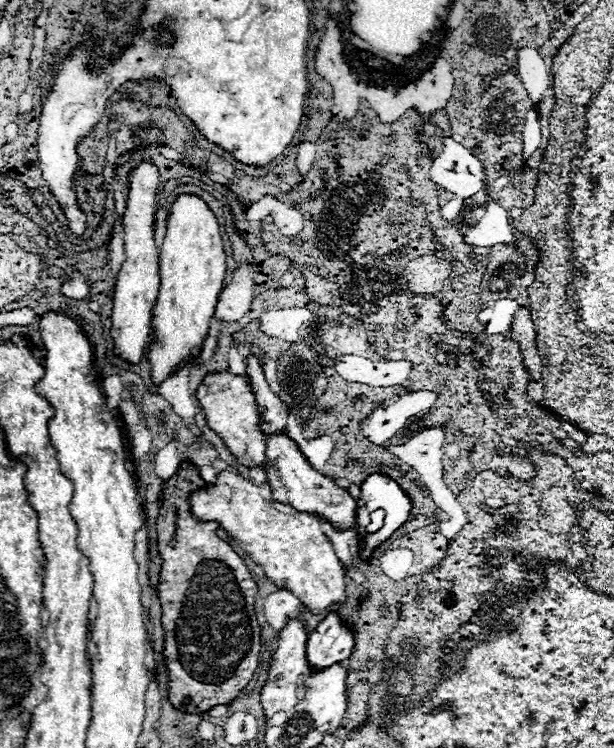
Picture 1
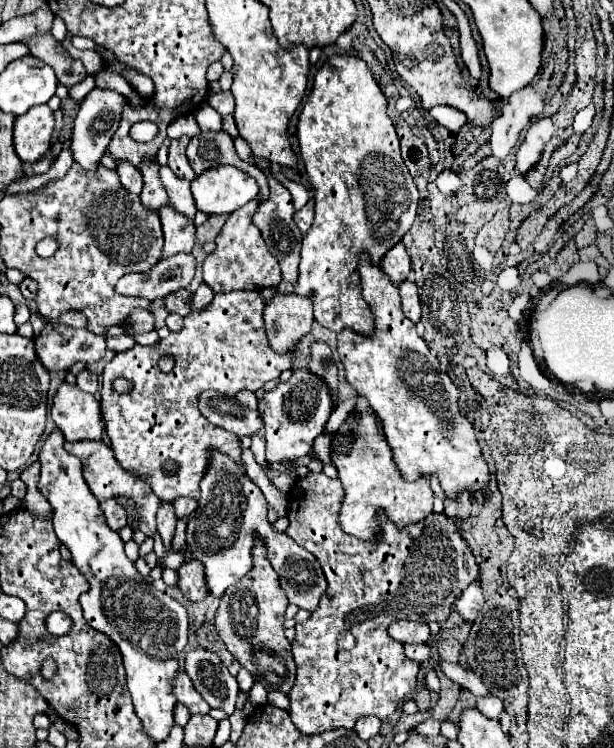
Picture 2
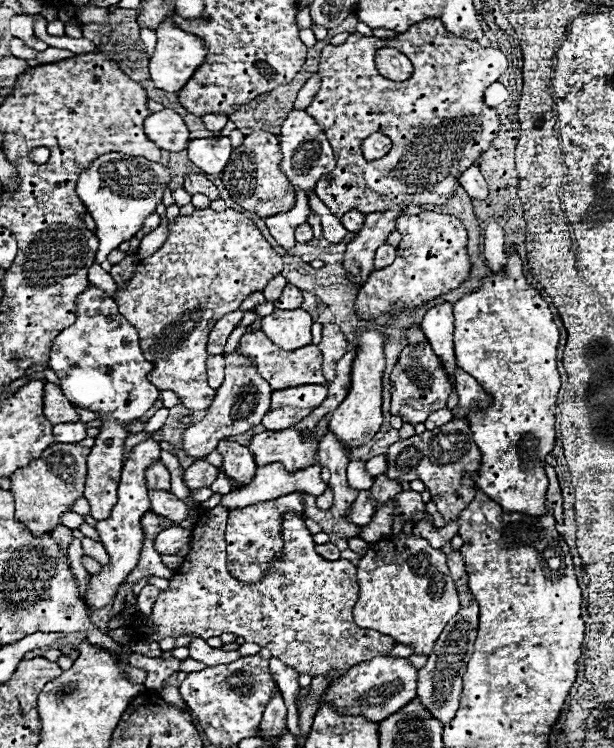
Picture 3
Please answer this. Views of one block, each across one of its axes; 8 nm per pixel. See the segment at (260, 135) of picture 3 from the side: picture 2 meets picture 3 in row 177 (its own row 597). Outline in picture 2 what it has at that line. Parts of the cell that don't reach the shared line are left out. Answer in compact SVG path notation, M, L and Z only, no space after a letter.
M260 536L254 538L252 560L254 568L240 580L238 590L226 590L220 598L214 624L230 654L254 676L256 682L262 682L266 690L280 690L288 694L296 674L290 642L286 640L282 626L288 600L278 584L278 574L266 560L266 546Z

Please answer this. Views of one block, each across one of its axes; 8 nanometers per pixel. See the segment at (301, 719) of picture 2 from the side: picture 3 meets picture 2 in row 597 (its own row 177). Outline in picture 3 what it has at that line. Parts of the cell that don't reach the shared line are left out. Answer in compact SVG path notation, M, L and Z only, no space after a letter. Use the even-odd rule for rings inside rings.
M428 18L420 24L410 26L406 32L396 34L394 38L374 38L362 36L358 32L350 34L350 38L340 46L326 46L318 74L324 76L320 80L320 90L312 98L312 104L306 108L318 126L326 132L330 146L334 148L334 156L338 160L338 168L322 178L322 184L316 184L316 196L334 212L334 216L342 218L346 212L356 209L363 214L370 212L386 212L394 206L444 206L450 196L456 192L458 176L470 164L478 162L486 148L490 148L500 120L494 108L484 104L484 90L494 84L508 68L506 56L496 48L484 48L476 40L464 40L450 34L440 20ZM378 48L396 48L404 52L414 72L408 82L392 82L378 74L374 68L374 54ZM374 132L382 132L392 138L390 152L374 162L366 162L362 158L360 146L362 140Z

